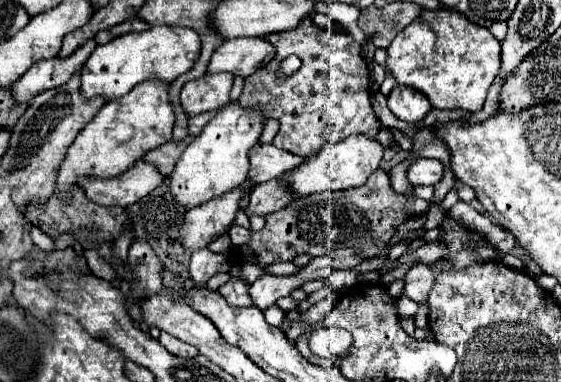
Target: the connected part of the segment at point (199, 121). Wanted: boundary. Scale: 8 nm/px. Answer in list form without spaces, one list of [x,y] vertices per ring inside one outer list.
[[[205,112],[205,114],[197,114],[197,116],[189,116],[189,136],[197,136],[201,132],[201,128],[215,116],[215,112]]]

